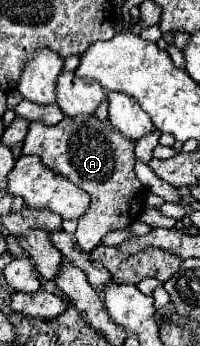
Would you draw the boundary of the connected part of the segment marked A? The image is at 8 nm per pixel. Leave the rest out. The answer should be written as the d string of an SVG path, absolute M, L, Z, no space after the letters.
M66 116L60 124L54 126L46 126L42 122L30 122L22 154L40 156L46 168L66 176L78 188L82 188L92 196L88 212L78 218L78 228L76 228L76 242L84 252L92 252L96 246L100 246L108 232L128 230L132 222L136 222L140 210L144 208L144 200L148 192L140 184L134 172L134 146L136 146L134 140L126 140L108 120L98 120L96 116L72 116L72 118Z

